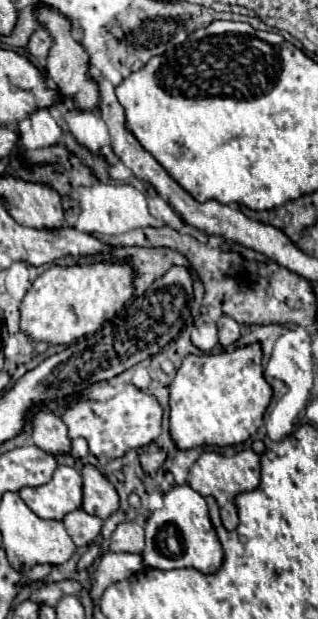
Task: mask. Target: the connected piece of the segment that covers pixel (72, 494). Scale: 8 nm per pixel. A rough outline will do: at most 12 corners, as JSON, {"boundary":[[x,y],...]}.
{"boundary":[[60,464],[50,482],[18,494],[40,518],[82,504],[82,476]]}

